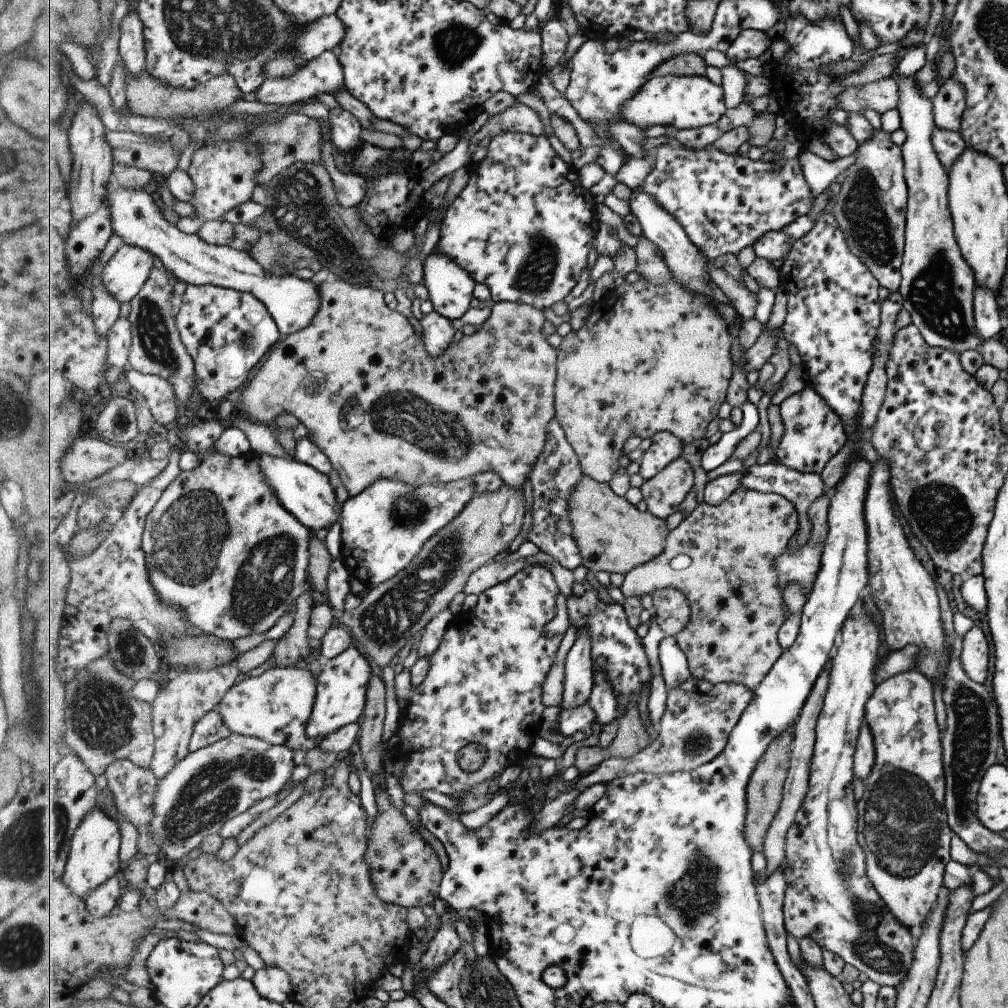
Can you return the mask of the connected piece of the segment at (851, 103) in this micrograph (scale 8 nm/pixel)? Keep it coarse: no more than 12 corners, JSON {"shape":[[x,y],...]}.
{"shape":[[888,77],[846,87],[837,104],[848,113],[896,109],[899,86]]}

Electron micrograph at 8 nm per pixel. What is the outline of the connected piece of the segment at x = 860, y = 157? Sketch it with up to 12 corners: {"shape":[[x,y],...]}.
{"shape":[[874,129],[853,154],[834,218],[879,282],[901,283],[901,147]]}

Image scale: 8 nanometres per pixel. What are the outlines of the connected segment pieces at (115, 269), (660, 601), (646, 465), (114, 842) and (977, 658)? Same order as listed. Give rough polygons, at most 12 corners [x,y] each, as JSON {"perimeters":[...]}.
{"perimeters":[[[126,243],[103,269],[121,302],[132,302],[157,262]],[[666,587],[652,596],[666,636],[688,628],[693,606],[683,590]],[[670,431],[652,438],[641,476],[652,480],[680,459],[686,443]],[[102,808],[75,834],[63,878],[78,896],[116,877],[122,826]],[[980,627],[963,636],[960,662],[981,685],[988,678],[990,646]]]}

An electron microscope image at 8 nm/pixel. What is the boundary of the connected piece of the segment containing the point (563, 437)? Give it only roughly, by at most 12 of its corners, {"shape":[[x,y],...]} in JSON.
{"shape":[[557,417],[530,478],[528,540],[572,570],[584,565],[570,511],[585,476]]}

